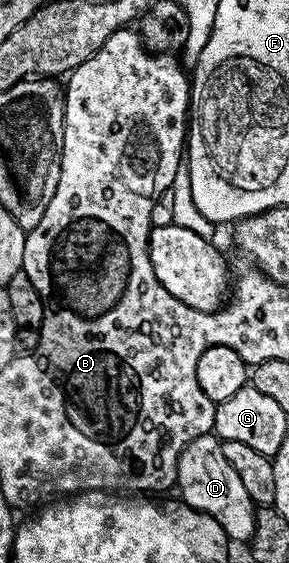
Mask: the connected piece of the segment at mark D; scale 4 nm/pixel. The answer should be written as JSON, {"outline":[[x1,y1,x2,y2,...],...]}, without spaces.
{"outline":[[207,433,184,448,176,461,175,488,180,489,179,500,192,509,210,515,218,523,218,527,222,527,229,542,251,542,256,526,257,506,252,504,250,495,246,495,246,486,242,479,238,479,234,467,230,467,226,455,222,455,222,442,219,437]]}

